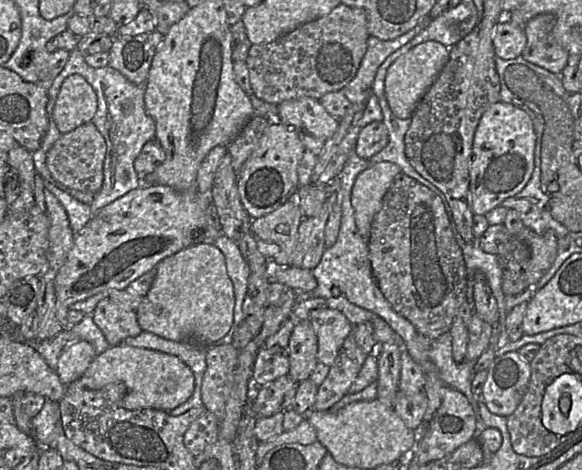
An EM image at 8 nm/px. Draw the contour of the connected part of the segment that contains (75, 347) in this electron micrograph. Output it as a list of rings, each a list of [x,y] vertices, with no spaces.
[[[86,341],[69,342],[59,357],[55,372],[61,383],[79,380],[95,357],[93,346]]]

